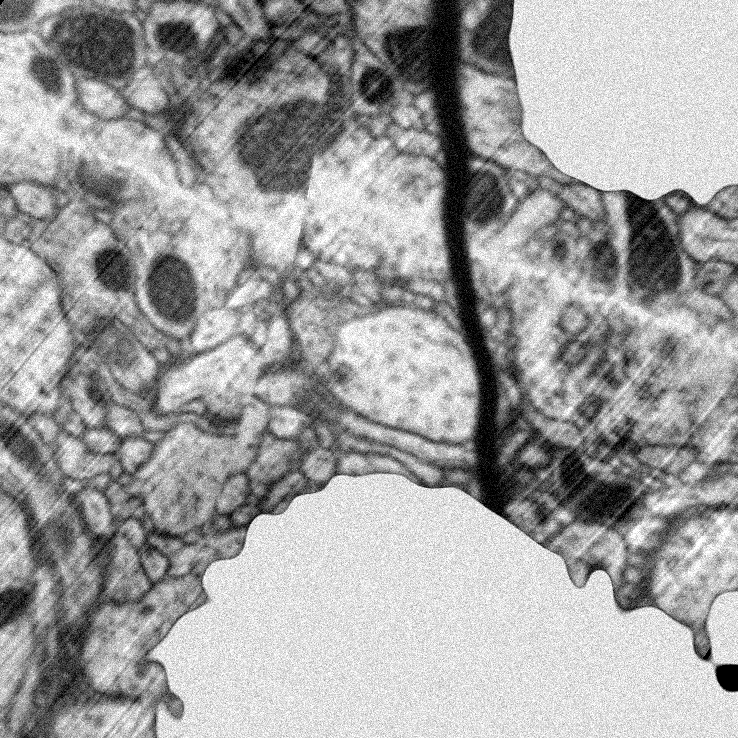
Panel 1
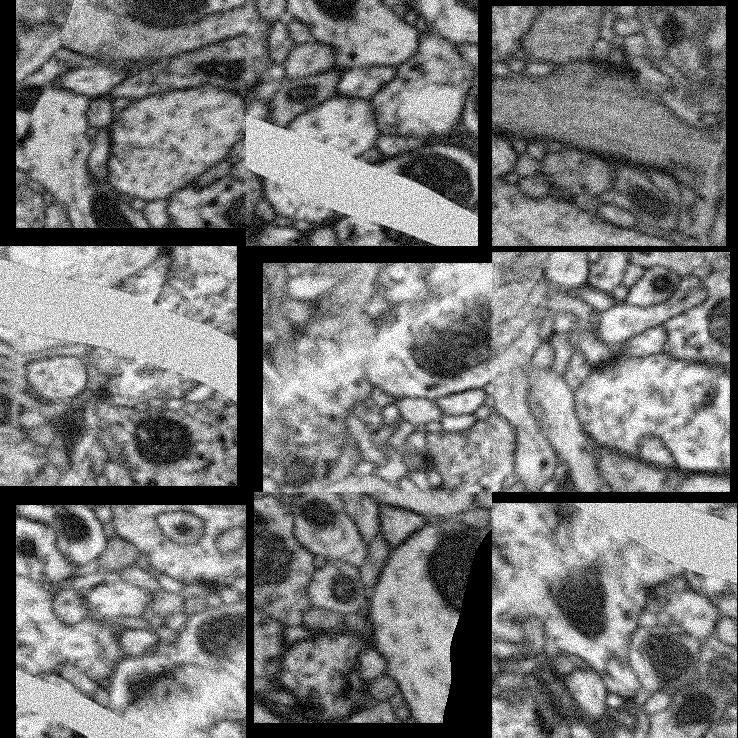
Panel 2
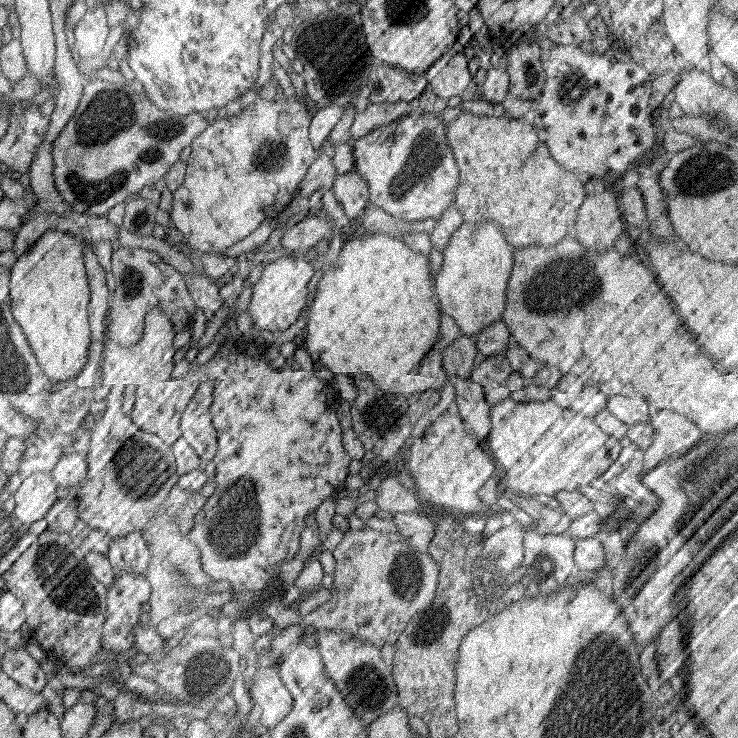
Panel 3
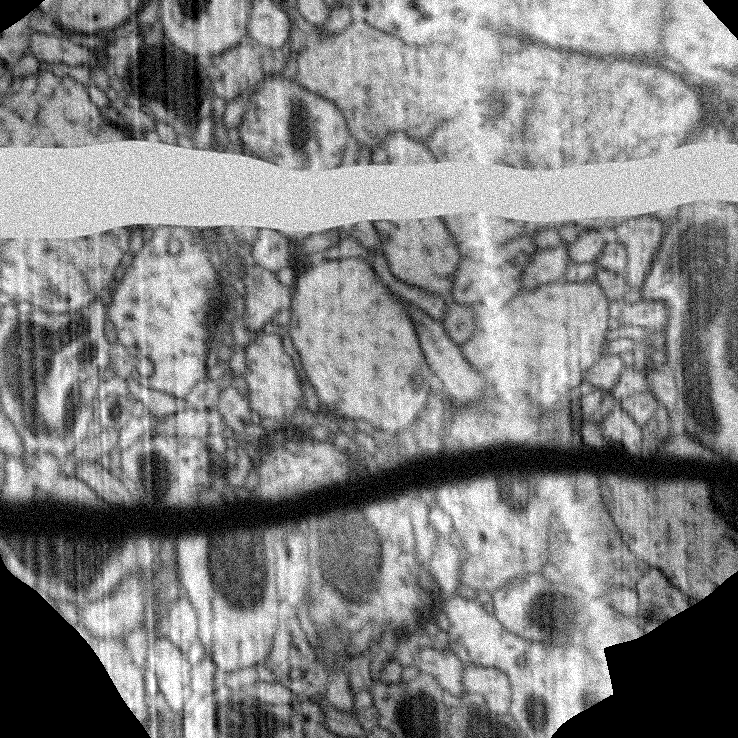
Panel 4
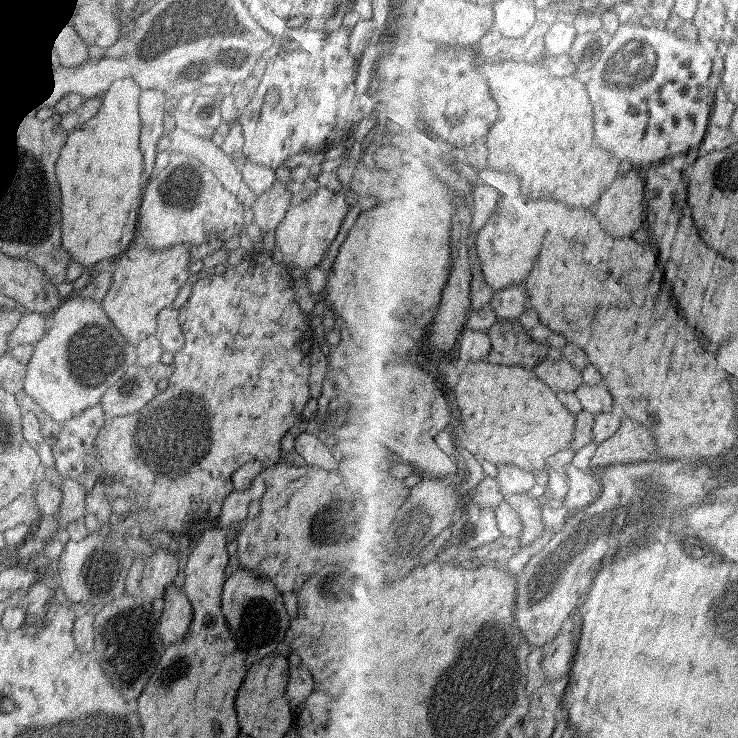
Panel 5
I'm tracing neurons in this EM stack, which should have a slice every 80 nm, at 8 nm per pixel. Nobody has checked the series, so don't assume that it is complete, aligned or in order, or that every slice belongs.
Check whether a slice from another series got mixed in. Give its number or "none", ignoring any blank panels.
2

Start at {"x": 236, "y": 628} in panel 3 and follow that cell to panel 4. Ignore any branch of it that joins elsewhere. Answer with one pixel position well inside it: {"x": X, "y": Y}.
{"x": 448, "y": 667}

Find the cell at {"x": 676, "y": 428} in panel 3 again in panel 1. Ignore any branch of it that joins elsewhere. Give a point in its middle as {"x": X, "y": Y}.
{"x": 124, "y": 580}

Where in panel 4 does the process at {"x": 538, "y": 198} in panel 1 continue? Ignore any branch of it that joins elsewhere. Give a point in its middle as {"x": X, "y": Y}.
{"x": 188, "y": 421}

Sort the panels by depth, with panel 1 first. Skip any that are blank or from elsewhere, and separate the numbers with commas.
1, 5, 4, 3

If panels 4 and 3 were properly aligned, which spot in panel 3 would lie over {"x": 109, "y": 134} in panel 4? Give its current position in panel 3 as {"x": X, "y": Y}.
{"x": 251, "y": 67}

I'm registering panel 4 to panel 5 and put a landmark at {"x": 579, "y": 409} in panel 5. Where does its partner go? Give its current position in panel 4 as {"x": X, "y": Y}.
{"x": 585, "y": 270}

